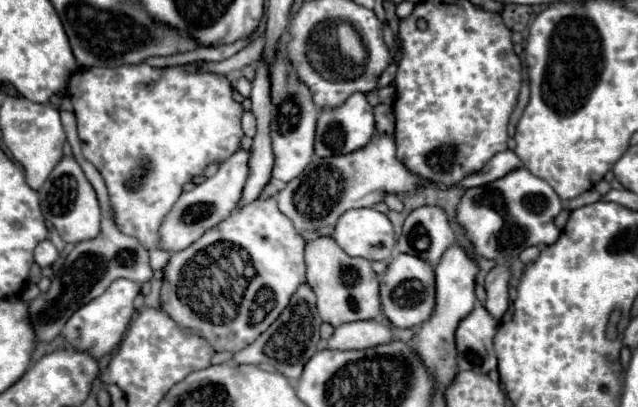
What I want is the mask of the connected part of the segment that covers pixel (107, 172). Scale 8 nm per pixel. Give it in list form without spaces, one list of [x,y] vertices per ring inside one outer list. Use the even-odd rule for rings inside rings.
[[[142,63],[142,65],[120,65],[120,67],[118,67],[118,69],[82,69],[82,71],[78,71],[78,73],[74,73],[74,75],[72,75],[72,79],[70,79],[70,85],[68,85],[68,95],[70,95],[70,99],[72,99],[72,105],[74,105],[74,115],[76,115],[76,121],[78,121],[78,135],[80,135],[80,141],[82,141],[82,155],[84,155],[84,157],[86,157],[86,159],[88,159],[88,161],[90,161],[90,163],[92,163],[92,165],[94,165],[94,167],[96,167],[96,169],[98,169],[98,171],[100,171],[100,175],[102,175],[102,177],[104,177],[104,183],[106,183],[106,187],[108,187],[108,197],[110,197],[110,209],[112,209],[112,213],[114,213],[114,215],[112,215],[112,217],[114,217],[114,223],[116,223],[116,225],[118,225],[118,229],[120,229],[120,231],[122,231],[122,233],[126,233],[126,235],[130,235],[130,237],[136,237],[136,239],[138,239],[138,241],[142,241],[142,245],[146,245],[146,249],[156,249],[156,247],[158,247],[158,227],[160,227],[160,223],[162,223],[162,219],[164,219],[164,215],[166,215],[166,213],[168,213],[168,211],[170,211],[170,209],[172,209],[172,205],[174,205],[174,201],[176,201],[176,199],[178,199],[178,197],[180,197],[180,193],[182,193],[182,185],[186,185],[186,183],[188,183],[188,181],[192,181],[192,177],[198,177],[198,175],[202,175],[202,173],[204,173],[204,169],[206,169],[206,167],[208,167],[208,165],[210,165],[210,163],[212,163],[212,161],[226,161],[226,159],[228,159],[228,157],[232,157],[232,155],[234,155],[234,153],[236,153],[236,151],[238,151],[238,149],[240,149],[240,139],[242,139],[242,135],[244,135],[244,133],[242,133],[242,127],[240,127],[240,117],[242,117],[242,113],[244,113],[244,109],[242,109],[242,105],[240,105],[240,103],[236,103],[236,101],[234,101],[234,99],[232,99],[232,85],[230,85],[230,81],[228,81],[228,79],[226,79],[226,77],[224,77],[224,75],[216,75],[216,73],[186,73],[186,71],[184,71],[184,69],[182,69],[182,67],[166,67],[166,69],[154,69],[154,67],[148,67],[148,65],[144,65],[144,63]],[[138,161],[150,161],[150,169],[146,169],[146,177],[142,177],[142,179],[150,179],[150,181],[142,181],[142,185],[138,185],[138,177],[136,177],[136,179],[132,179],[132,181],[130,181],[130,177],[134,177],[134,173],[138,173]]]

